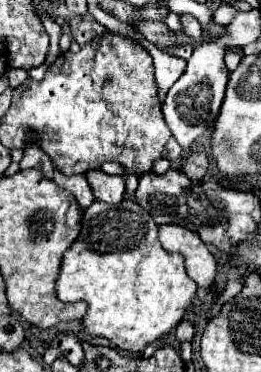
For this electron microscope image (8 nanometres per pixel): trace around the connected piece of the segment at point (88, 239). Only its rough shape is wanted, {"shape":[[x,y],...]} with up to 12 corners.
{"shape":[[131,199],[93,201],[55,295],[137,353],[195,297]]}

